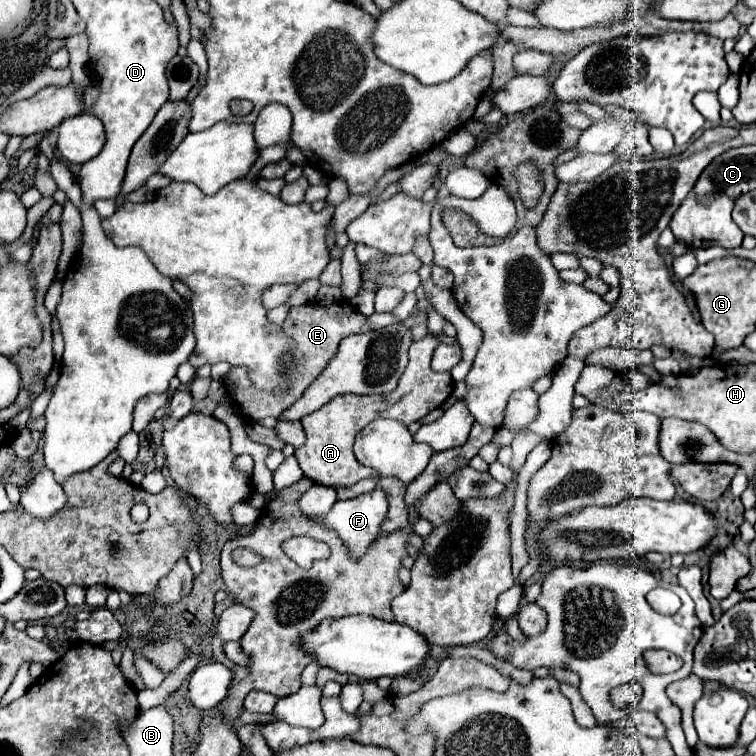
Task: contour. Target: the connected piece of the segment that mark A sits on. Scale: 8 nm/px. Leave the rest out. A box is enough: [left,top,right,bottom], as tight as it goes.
[296,335,454,487]

